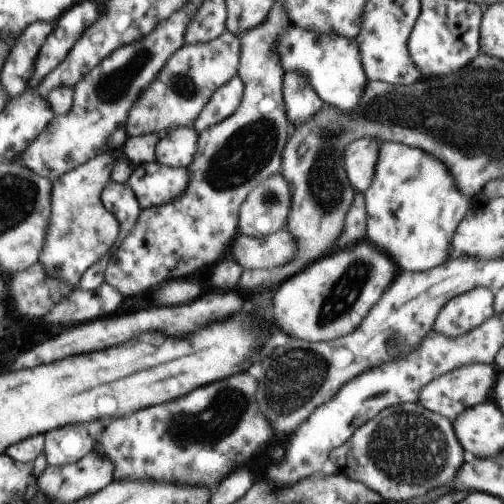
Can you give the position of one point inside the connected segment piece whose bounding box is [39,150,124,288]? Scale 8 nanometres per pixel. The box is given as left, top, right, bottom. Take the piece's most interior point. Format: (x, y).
(82, 230)

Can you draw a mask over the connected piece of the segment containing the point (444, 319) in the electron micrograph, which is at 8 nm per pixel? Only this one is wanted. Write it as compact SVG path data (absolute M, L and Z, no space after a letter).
M488 287L475 288L455 296L440 310L433 329L438 334L444 334L444 338L462 338L495 313L494 296L495 293Z

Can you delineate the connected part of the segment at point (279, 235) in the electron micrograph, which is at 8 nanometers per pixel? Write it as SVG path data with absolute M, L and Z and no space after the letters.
M278 230L274 234L254 238L240 234L228 250L242 270L274 270L288 266L296 258L296 240L288 230Z

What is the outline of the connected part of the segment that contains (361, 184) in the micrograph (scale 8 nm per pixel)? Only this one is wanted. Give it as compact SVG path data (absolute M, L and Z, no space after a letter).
M361 138L350 142L342 151L342 161L355 192L368 190L378 162L378 150L382 141L373 138Z

